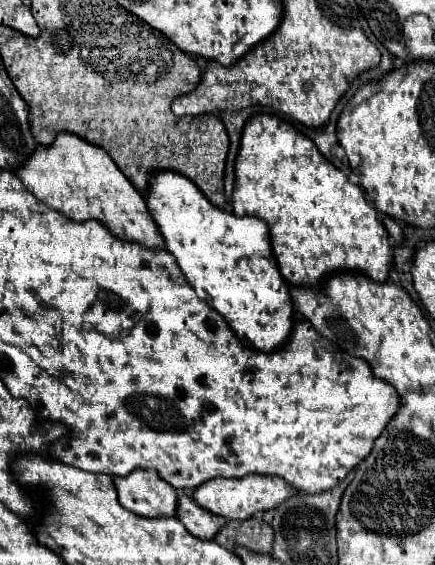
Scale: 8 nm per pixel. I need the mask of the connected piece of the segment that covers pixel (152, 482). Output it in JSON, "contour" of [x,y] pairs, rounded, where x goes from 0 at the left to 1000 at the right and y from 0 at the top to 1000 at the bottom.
{"contour":[[[349,832],[267,842],[262,860],[276,892],[317,913],[405,913],[405,864]]]}

